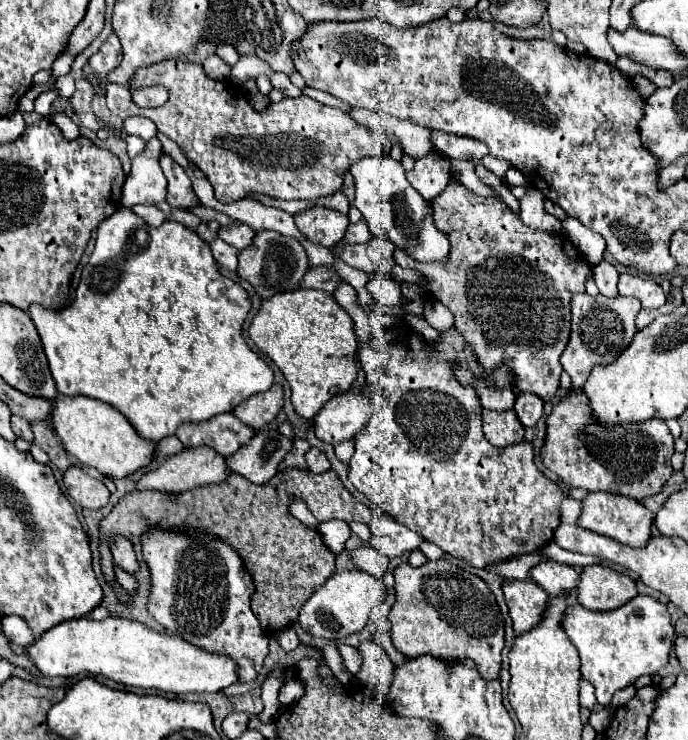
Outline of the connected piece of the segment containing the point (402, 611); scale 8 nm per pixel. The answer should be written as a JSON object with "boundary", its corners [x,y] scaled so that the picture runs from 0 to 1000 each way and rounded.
{"boundary":[[[593,762],[578,765],[573,770],[576,781],[576,816],[567,824],[570,841],[570,868],[578,881],[593,889],[608,889],[608,884],[631,884],[631,889],[642,889],[645,895],[663,895],[672,889],[692,892],[695,908],[709,919],[721,919],[727,914],[730,897],[730,876],[733,876],[733,835],[721,816],[718,803],[703,789],[701,781],[672,770],[619,770],[599,768]]]}

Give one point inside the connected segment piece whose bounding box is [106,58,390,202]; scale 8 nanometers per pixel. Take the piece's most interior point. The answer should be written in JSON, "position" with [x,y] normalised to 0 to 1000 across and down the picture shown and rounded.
{"position":[423,205]}

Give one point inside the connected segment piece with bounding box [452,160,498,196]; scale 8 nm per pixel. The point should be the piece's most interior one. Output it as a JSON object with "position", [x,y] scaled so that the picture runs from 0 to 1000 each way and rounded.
{"position":[674,232]}

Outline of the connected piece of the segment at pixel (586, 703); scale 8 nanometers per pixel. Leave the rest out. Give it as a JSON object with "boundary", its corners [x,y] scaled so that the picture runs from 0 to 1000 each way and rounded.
{"boundary":[[[846,919],[843,922],[843,954],[849,957],[866,957],[866,941],[863,941],[863,927],[858,927],[858,922]]]}

